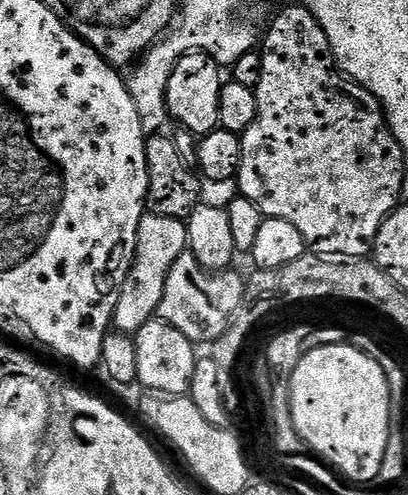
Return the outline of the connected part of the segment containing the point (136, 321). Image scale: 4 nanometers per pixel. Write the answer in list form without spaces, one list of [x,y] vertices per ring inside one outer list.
[[[146,212],[139,223],[137,232],[137,250],[131,271],[123,283],[123,291],[119,291],[119,303],[115,303],[112,328],[121,333],[135,335],[143,323],[157,317],[159,303],[163,303],[163,287],[167,283],[167,275],[171,275],[171,267],[175,267],[175,259],[183,255],[189,248],[189,226],[179,219],[167,219],[164,215]]]

